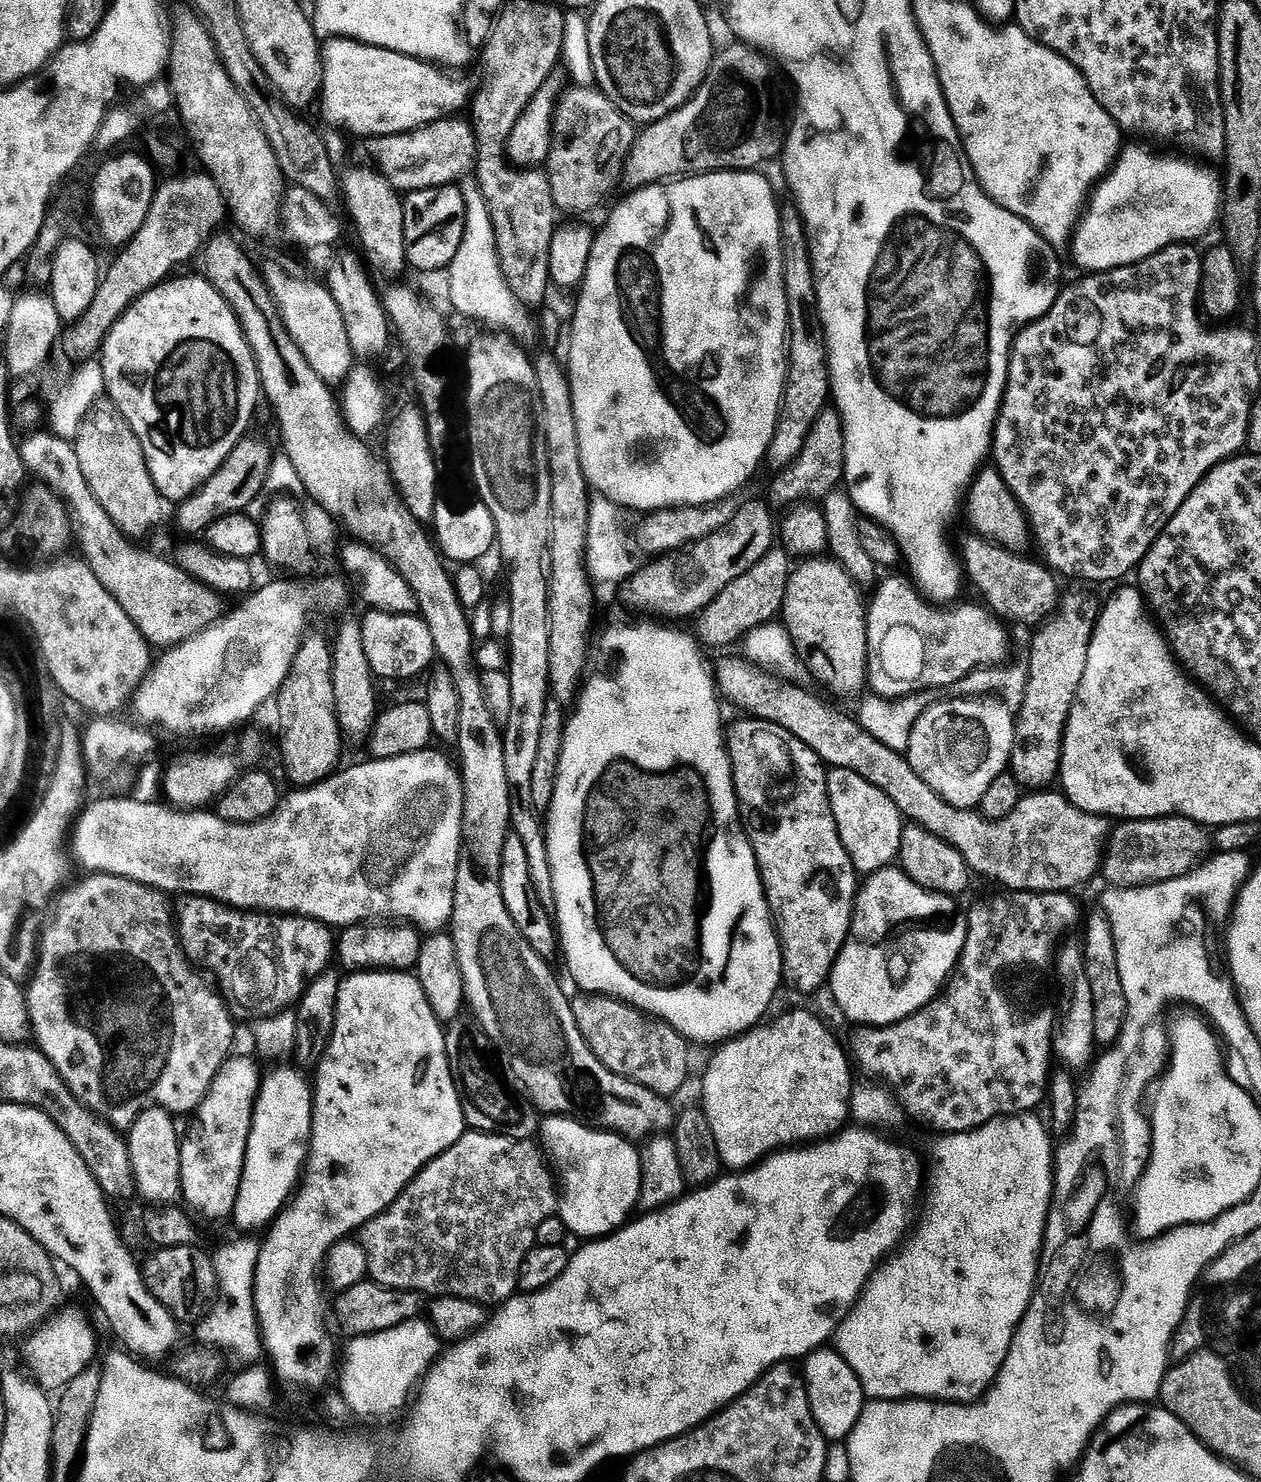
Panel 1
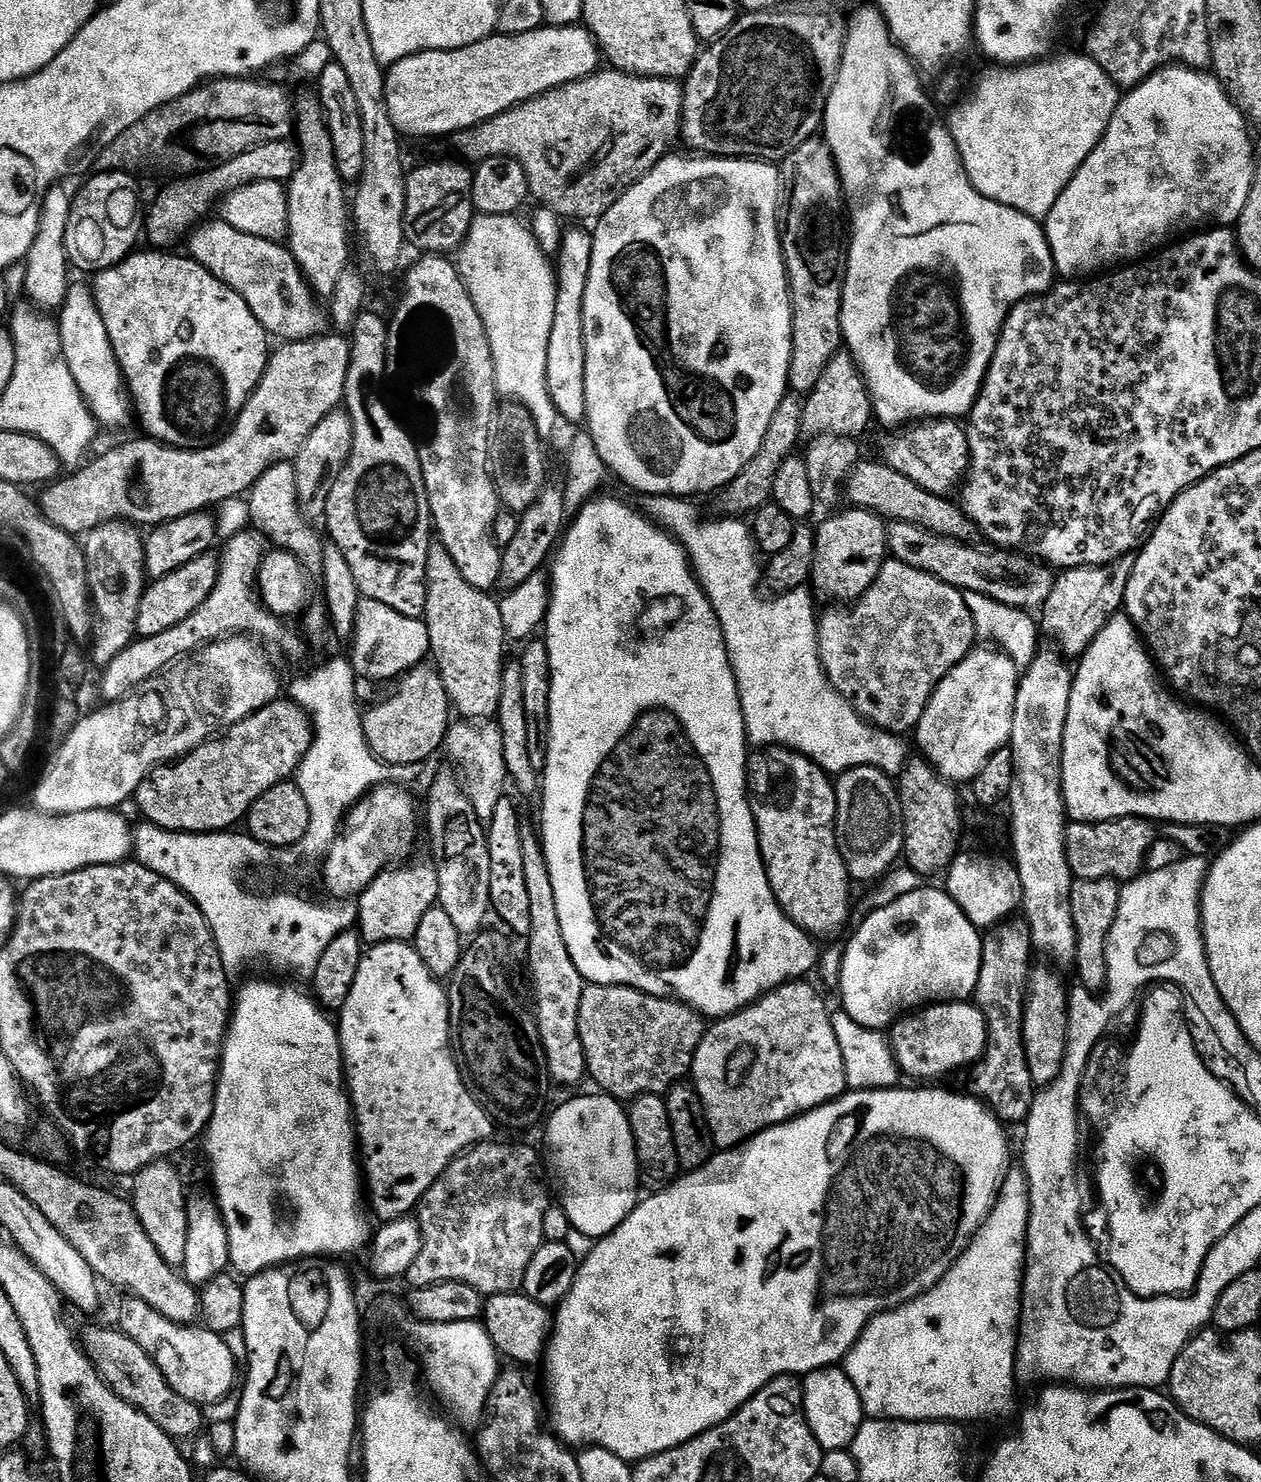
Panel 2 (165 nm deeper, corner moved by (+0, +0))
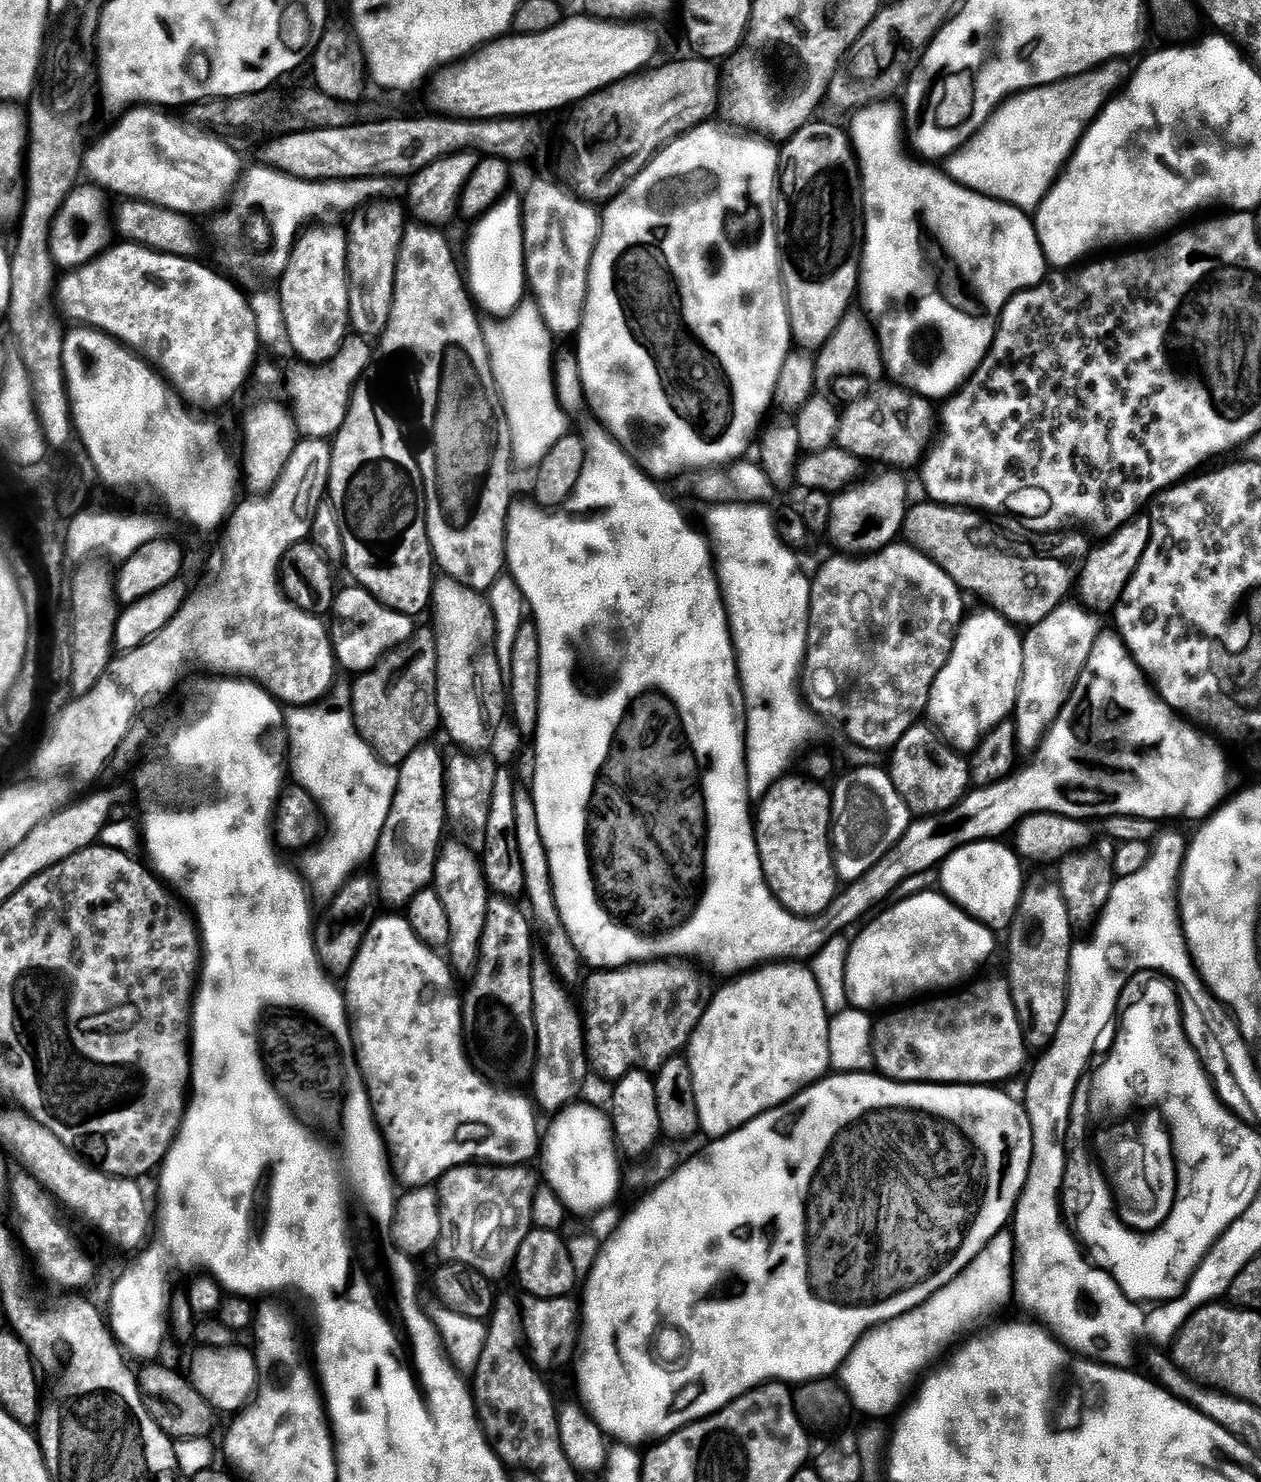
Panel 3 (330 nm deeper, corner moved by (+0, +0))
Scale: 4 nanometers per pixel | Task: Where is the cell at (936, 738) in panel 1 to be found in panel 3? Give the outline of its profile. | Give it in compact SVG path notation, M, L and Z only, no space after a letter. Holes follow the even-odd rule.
M995 610L984 611L988 612L971 613L960 625L950 658L934 678L928 699L927 719L961 754L971 754L994 726L1015 713L1022 682L1024 641L1017 625Z

